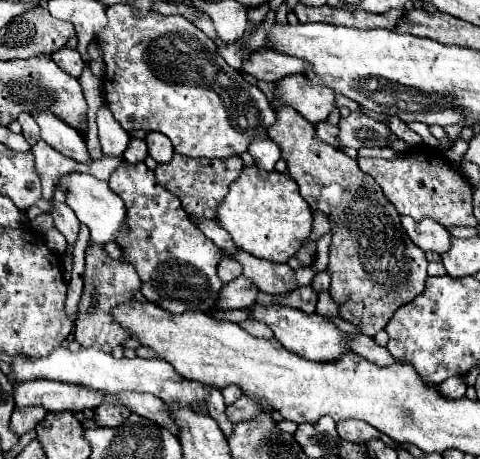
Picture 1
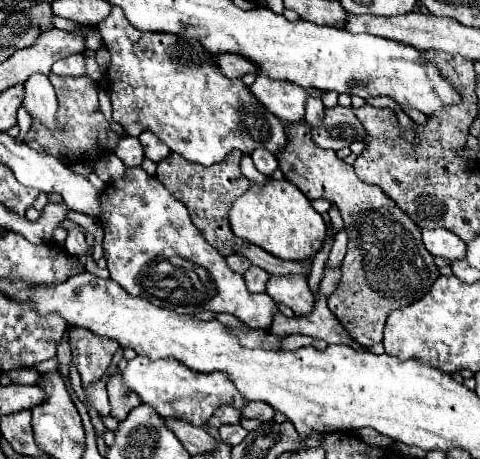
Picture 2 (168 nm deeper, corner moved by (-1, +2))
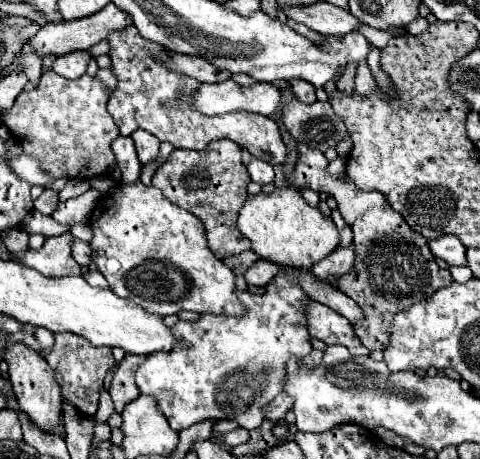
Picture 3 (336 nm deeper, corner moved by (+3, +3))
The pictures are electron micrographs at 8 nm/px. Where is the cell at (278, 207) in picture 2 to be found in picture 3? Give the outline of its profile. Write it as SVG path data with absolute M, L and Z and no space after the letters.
M293 186L275 188L271 194L259 192L249 196L239 210L237 228L243 236L249 238L251 250L259 258L281 266L311 268L339 244L339 234L331 218L325 218L319 208L311 208L301 192Z

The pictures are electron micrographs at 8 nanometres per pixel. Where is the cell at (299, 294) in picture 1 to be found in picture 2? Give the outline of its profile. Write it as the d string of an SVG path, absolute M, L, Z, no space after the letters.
M337 267L337 269L327 269L327 273L325 273L323 279L321 279L319 291L321 291L325 297L329 297L329 295L337 289L339 279L341 279L341 269L339 269L339 267Z

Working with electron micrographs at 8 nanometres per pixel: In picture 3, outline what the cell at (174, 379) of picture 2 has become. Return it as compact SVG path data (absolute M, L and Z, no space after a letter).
M277 274L263 296L239 292L247 314L241 318L203 314L197 322L179 320L173 328L185 328L185 348L153 352L137 370L141 394L155 396L157 408L175 432L199 420L237 420L241 428L257 428L263 422L261 408L283 388L285 362L291 356L305 358L311 352L305 328L303 302L307 294L287 274Z

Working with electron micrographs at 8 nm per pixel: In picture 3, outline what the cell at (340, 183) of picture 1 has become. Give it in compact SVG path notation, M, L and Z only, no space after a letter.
M297 144L297 150L299 158L291 174L291 184L297 190L309 188L333 196L337 200L341 216L355 230L355 264L347 274L337 278L337 288L353 298L365 314L361 322L353 324L353 330L361 344L369 350L383 350L389 344L387 330L391 318L399 310L409 308L411 304L427 298L435 290L449 286L451 274L449 270L443 270L435 264L427 240L407 226L401 214L391 208L381 192L361 192L351 180L347 180L345 174L337 178L331 176L327 172L329 160L325 158L325 154L309 148L307 144Z

